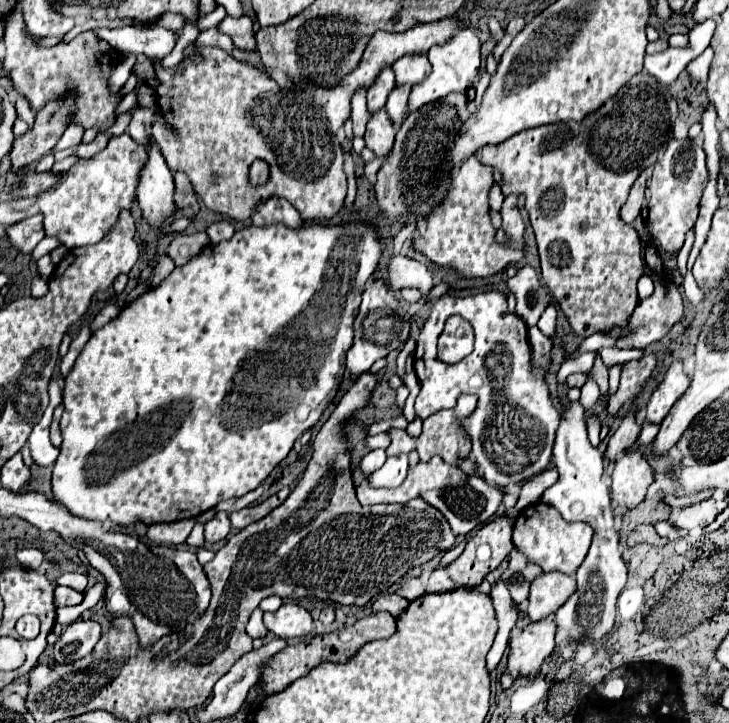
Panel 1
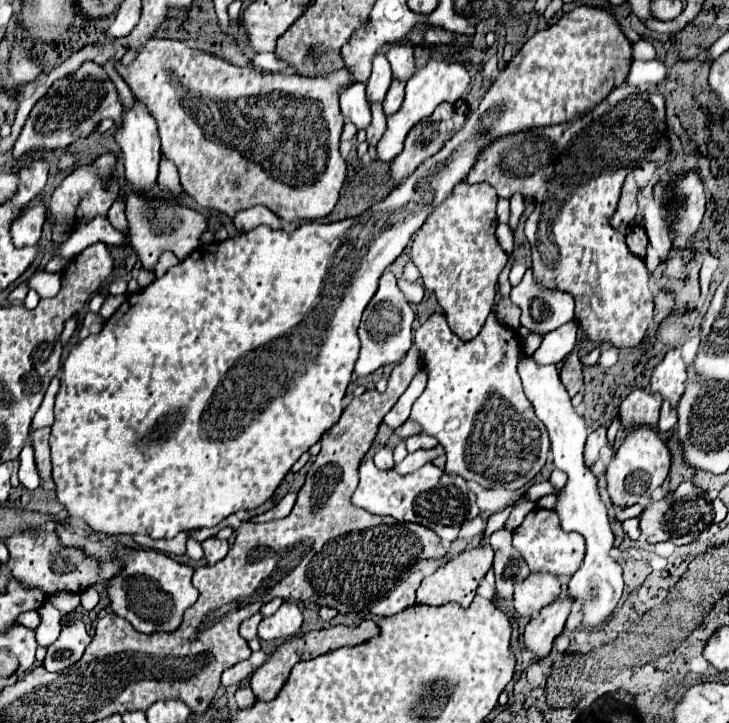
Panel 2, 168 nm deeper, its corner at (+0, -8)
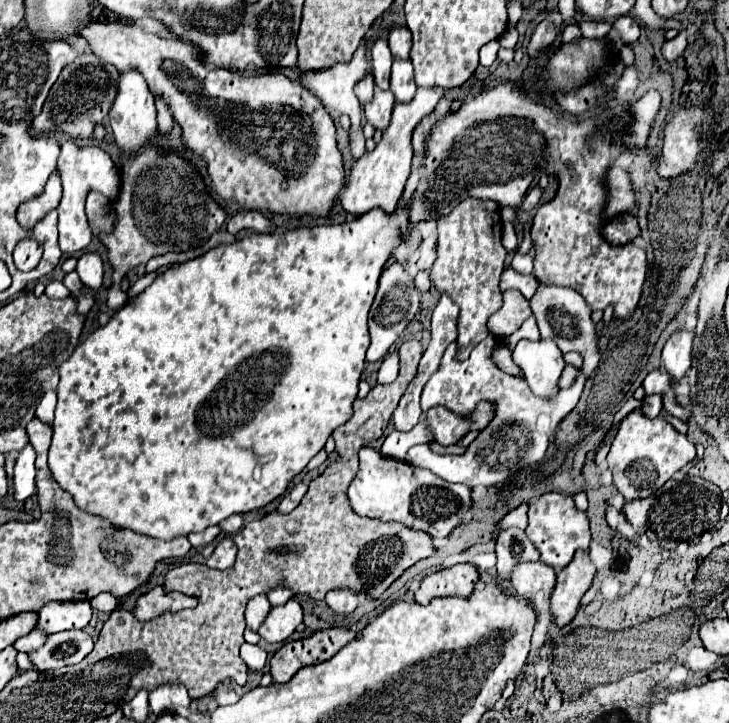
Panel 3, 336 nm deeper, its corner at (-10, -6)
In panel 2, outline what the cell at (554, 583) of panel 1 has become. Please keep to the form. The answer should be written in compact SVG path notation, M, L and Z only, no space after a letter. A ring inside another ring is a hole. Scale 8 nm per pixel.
M530 574L524 582L516 584L514 590L514 608L520 616L536 616L544 606L552 604L562 594L562 584L552 574Z

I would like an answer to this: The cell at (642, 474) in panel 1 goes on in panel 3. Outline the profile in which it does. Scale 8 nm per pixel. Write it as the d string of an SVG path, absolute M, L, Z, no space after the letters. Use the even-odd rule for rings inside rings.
M636 408L624 418L606 460L618 492L626 500L632 500L654 494L666 480L672 478L674 472L694 462L694 458L696 448L684 434L676 432L676 428L664 418L648 418L640 408Z

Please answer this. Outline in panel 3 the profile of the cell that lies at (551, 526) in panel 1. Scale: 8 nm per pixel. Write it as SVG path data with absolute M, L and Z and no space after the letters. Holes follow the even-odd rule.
M548 492L538 500L530 502L526 536L540 550L540 560L556 570L570 564L576 550L586 550L590 546L590 528L586 514L576 508L572 496L564 496L558 492Z

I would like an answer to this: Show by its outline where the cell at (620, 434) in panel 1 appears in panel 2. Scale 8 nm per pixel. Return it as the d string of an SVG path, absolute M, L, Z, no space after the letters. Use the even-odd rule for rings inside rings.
M636 388L630 392L622 406L620 406L620 424L624 430L636 428L636 426L654 426L658 422L662 398L648 394L644 388Z

